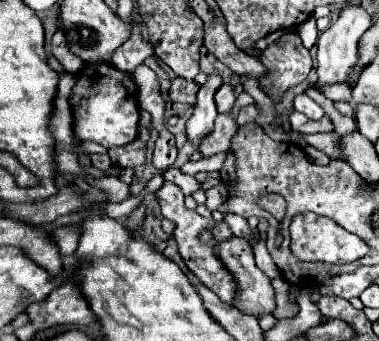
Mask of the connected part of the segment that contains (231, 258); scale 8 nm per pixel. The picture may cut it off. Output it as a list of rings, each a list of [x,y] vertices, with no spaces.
[[[232,235],[228,241],[222,241],[222,243],[214,245],[214,255],[224,263],[226,271],[234,277],[234,281],[238,285],[236,287],[236,297],[232,301],[232,305],[238,311],[242,311],[246,315],[252,315],[256,319],[260,319],[262,315],[274,313],[274,309],[276,309],[276,295],[274,295],[272,281],[258,269],[256,261],[254,261],[252,247],[250,247],[250,243],[246,243],[246,239]]]

